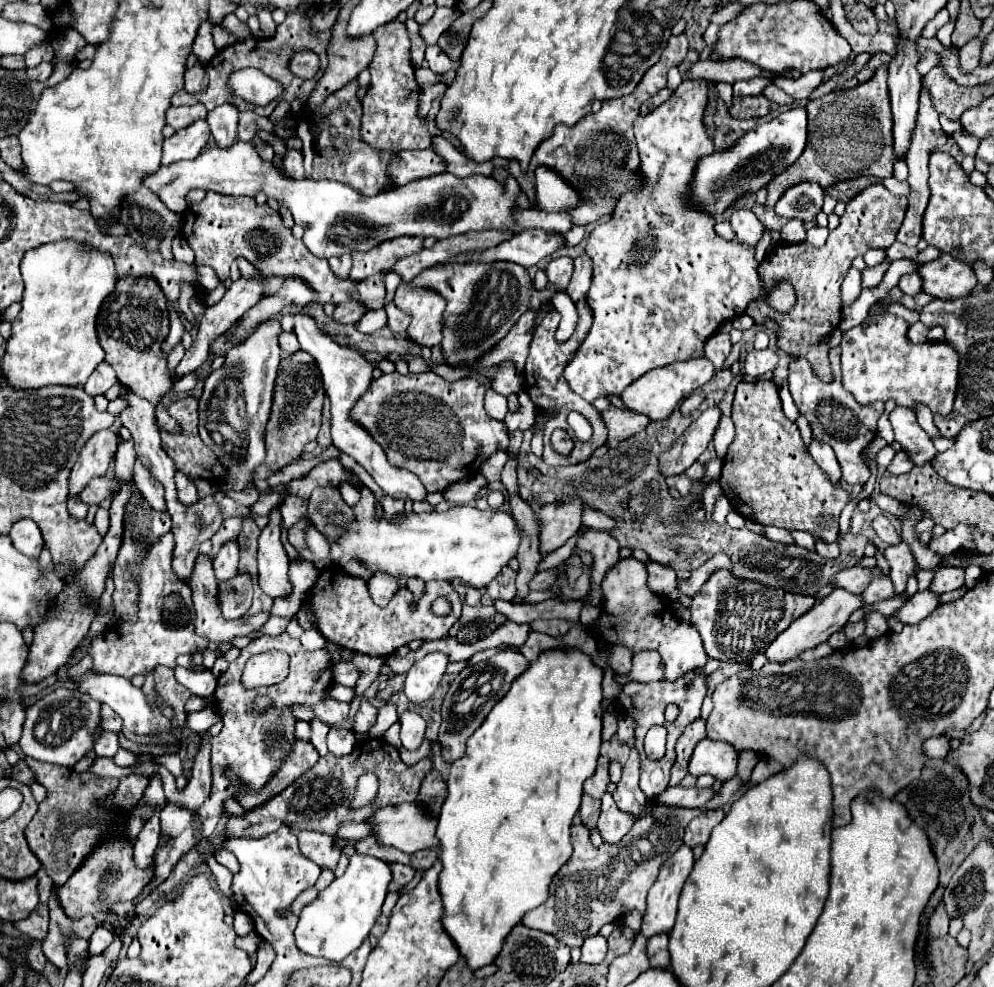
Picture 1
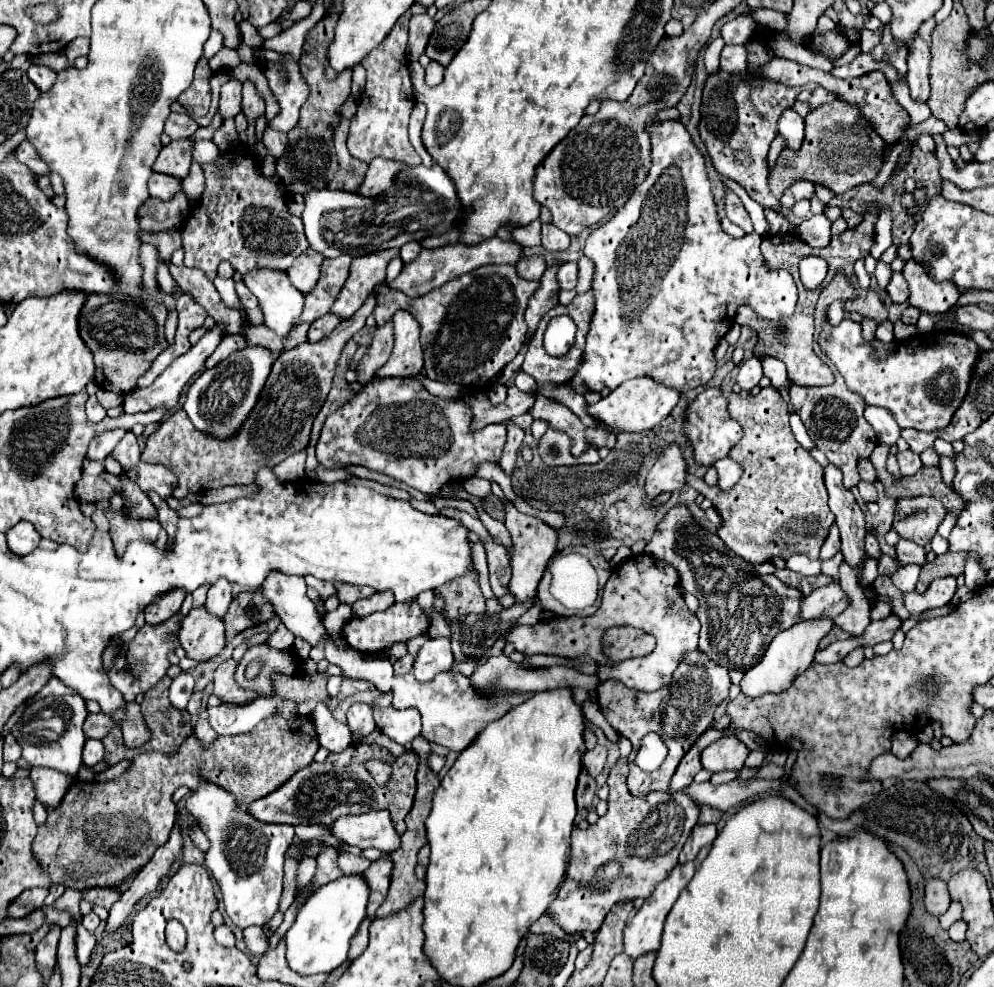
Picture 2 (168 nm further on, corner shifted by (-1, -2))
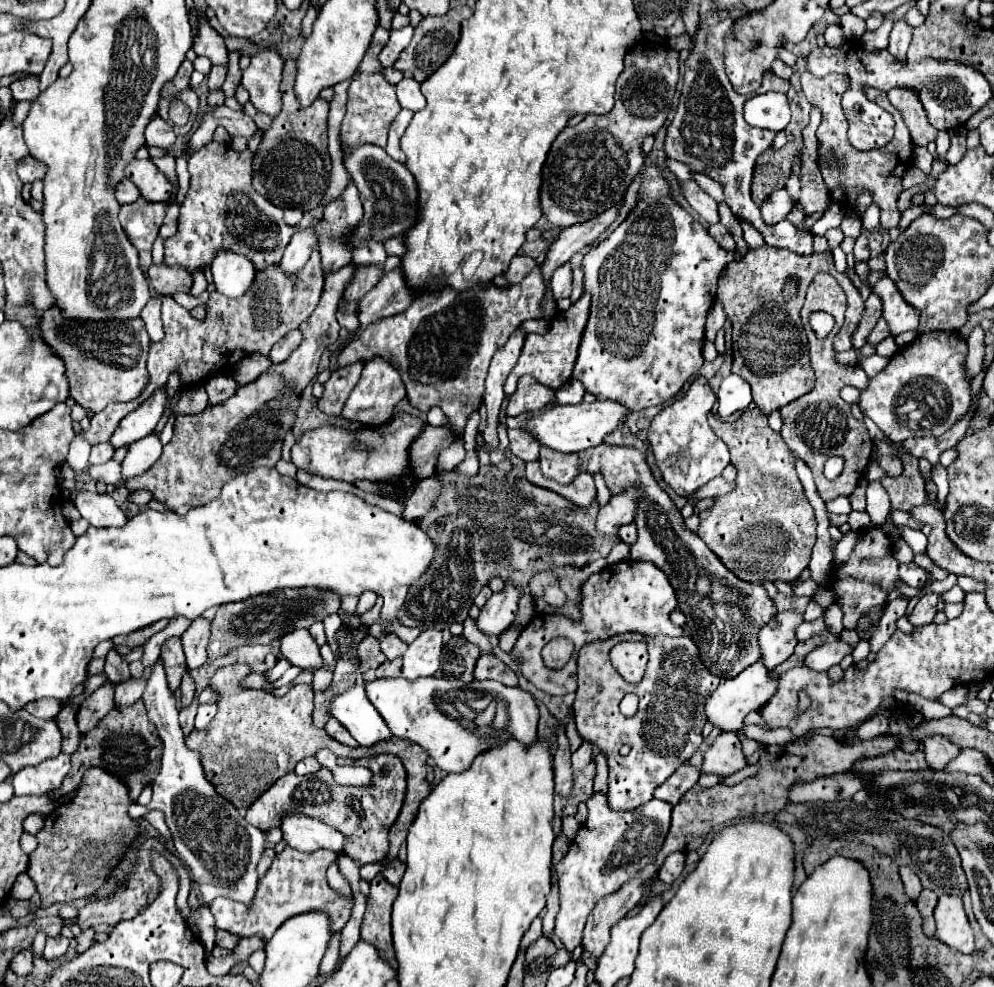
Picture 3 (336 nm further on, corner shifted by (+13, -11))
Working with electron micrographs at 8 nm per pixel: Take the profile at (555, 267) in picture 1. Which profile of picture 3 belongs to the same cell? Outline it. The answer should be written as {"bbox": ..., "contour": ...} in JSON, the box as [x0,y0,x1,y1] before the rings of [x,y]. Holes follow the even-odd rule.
{"bbox":[552,262,572,300],"contour":[[[564,262],[554,272],[554,276],[552,276],[552,294],[554,294],[554,300],[568,298],[572,294],[572,268],[570,268],[570,262]]]}

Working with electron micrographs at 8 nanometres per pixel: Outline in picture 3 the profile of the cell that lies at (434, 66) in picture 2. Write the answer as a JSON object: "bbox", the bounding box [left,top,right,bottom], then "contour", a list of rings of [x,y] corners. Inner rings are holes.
{"bbox":[396,78,426,110],"contour":[[[404,78],[398,86],[396,86],[396,96],[398,96],[398,102],[402,108],[408,108],[408,110],[422,110],[426,106],[426,100],[420,92],[420,84],[414,80],[414,78]]]}

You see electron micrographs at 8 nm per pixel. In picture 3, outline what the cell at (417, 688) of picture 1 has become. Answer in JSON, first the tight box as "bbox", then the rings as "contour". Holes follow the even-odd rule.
{"bbox":[402,628,442,680],"contour":[[[430,628],[422,632],[406,650],[402,676],[416,680],[422,676],[434,676],[442,662],[442,632]]]}

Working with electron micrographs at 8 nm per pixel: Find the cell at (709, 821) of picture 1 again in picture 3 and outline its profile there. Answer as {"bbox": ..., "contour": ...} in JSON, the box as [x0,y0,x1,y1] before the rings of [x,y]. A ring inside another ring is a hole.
{"bbox":[658,852,684,884],"contour":[[[674,852],[664,860],[662,868],[658,870],[658,880],[666,882],[666,884],[672,884],[682,874],[682,870],[684,870],[684,854]]]}

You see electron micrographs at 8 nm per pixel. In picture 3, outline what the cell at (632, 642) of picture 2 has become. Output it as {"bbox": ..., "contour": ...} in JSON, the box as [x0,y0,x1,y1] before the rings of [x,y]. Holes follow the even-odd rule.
{"bbox":[572,632,720,810],"contour":[[[626,632],[612,636],[608,640],[592,642],[586,644],[580,654],[578,654],[578,690],[576,690],[576,700],[572,706],[572,712],[576,716],[576,726],[578,734],[582,740],[592,742],[598,746],[608,760],[608,780],[612,776],[612,800],[610,800],[610,786],[608,786],[608,804],[614,810],[634,810],[638,806],[644,806],[646,802],[652,800],[654,790],[666,782],[682,764],[686,764],[698,746],[702,744],[702,728],[706,724],[706,714],[704,714],[704,704],[710,698],[710,694],[718,688],[720,678],[710,674],[706,666],[700,660],[700,650],[688,640],[688,636],[678,636],[678,638],[642,638],[642,634]],[[622,641],[642,641],[648,646],[648,664],[646,664],[646,674],[640,684],[625,684],[624,679],[612,668],[609,653],[614,644]],[[626,692],[632,692],[640,698],[640,708],[638,714],[632,718],[626,718],[620,714],[620,700],[624,698]],[[628,744],[632,750],[628,756],[620,756],[620,746]]]}

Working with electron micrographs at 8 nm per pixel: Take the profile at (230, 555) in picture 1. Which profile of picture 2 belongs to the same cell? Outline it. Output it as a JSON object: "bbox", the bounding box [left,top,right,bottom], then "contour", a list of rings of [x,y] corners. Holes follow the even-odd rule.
{"bbox":[206,577,232,617],"contour":[[[220,577],[220,581],[216,581],[216,585],[210,587],[210,591],[208,591],[206,609],[218,617],[224,617],[230,601],[232,601],[232,583],[228,583]]]}

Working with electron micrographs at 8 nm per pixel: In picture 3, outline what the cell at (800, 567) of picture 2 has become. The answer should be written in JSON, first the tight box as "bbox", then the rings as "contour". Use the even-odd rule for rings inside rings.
{"bbox":[792,580,818,598],"contour":[[[796,580],[796,582],[792,582],[792,588],[794,588],[794,594],[796,596],[808,596],[810,598],[810,596],[816,594],[818,584],[814,580],[804,580],[804,582]]]}

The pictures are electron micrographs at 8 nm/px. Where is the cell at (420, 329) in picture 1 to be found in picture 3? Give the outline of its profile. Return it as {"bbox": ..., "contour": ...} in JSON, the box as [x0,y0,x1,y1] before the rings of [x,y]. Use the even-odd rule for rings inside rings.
{"bbox":[342,358,406,426],"contour":[[[374,358],[370,362],[364,364],[362,368],[362,376],[358,380],[358,384],[354,386],[350,398],[346,400],[344,404],[344,410],[342,410],[342,418],[346,418],[348,422],[360,422],[360,424],[366,424],[366,426],[380,426],[380,424],[386,424],[392,416],[392,410],[394,406],[406,396],[406,388],[400,380],[400,374],[398,370],[388,364],[386,360],[382,358]]]}

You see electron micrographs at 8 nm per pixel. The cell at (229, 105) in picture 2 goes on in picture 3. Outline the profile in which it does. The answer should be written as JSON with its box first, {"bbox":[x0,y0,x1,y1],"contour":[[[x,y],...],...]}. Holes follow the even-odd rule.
{"bbox":[208,64,228,90],"contour":[[[214,64],[212,70],[210,70],[210,74],[208,74],[208,88],[210,88],[210,90],[220,88],[222,82],[224,82],[224,78],[226,78],[226,72],[228,72],[226,66],[222,66],[222,64],[220,64],[220,66]]]}

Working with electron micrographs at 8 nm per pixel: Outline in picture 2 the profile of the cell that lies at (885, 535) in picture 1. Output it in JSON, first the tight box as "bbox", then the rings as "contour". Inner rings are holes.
{"bbox":[896,539,926,565],"contour":[[[898,539],[896,543],[896,557],[898,561],[902,561],[904,565],[908,563],[916,563],[916,565],[924,565],[926,563],[926,551],[924,547],[908,541],[908,539]]]}

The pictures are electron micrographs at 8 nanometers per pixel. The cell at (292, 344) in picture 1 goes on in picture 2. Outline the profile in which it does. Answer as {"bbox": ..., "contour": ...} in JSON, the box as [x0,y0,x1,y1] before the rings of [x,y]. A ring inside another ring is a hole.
{"bbox":[246,325,284,357],"contour":[[[258,325],[258,327],[250,329],[248,335],[246,335],[246,341],[248,341],[248,345],[252,345],[252,343],[266,345],[266,349],[270,349],[276,357],[284,351],[284,343],[282,343],[282,339],[280,339],[272,329],[268,329],[266,325]]]}

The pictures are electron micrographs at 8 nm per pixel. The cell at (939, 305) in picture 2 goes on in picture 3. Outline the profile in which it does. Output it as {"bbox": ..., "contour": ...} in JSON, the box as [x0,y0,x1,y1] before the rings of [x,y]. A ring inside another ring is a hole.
{"bbox":[872,276,918,336],"contour":[[[882,276],[872,286],[872,292],[878,294],[882,300],[882,318],[890,326],[892,336],[918,328],[918,312],[904,302],[896,284],[888,276]]]}

